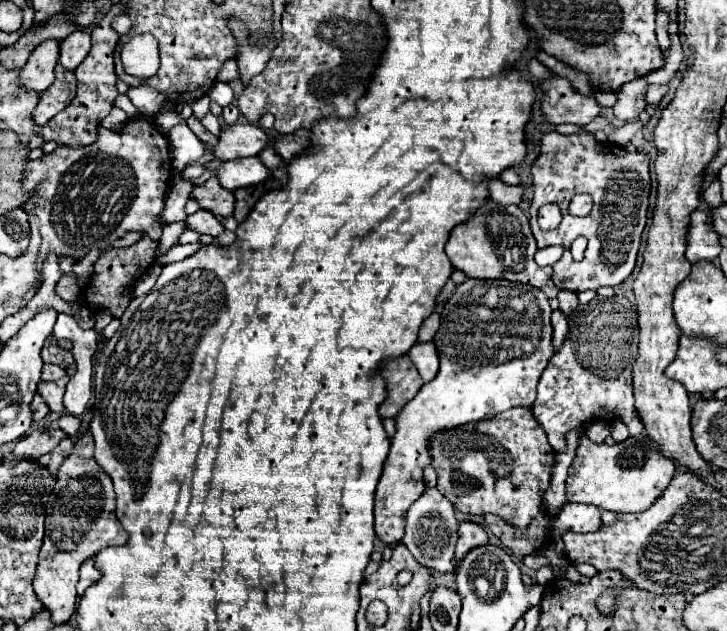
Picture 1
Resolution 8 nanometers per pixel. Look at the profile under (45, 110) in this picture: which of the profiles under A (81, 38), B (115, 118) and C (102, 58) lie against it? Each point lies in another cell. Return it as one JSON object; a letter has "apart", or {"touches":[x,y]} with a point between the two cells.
{"A":{"touches":[64,67]},"B":"apart","C":{"touches":[68,104]}}

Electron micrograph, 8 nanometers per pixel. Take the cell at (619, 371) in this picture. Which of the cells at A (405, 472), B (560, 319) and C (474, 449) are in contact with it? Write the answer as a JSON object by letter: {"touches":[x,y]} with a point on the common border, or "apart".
{"A":{"touches":[540,378]},"B":{"touches":[565,335]},"C":{"touches":[543,430]}}

